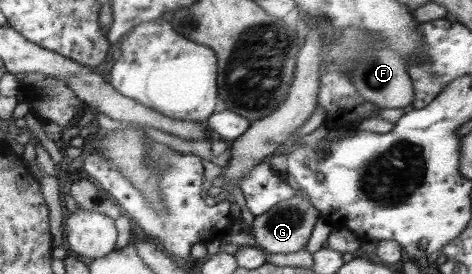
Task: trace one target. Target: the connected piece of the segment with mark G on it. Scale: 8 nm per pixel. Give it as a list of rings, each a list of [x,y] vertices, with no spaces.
[[[296,187],[295,191],[296,196],[292,199],[278,202],[275,207],[254,218],[252,236],[263,251],[291,254],[305,249],[315,223],[320,218],[320,211],[312,205],[300,188]]]

